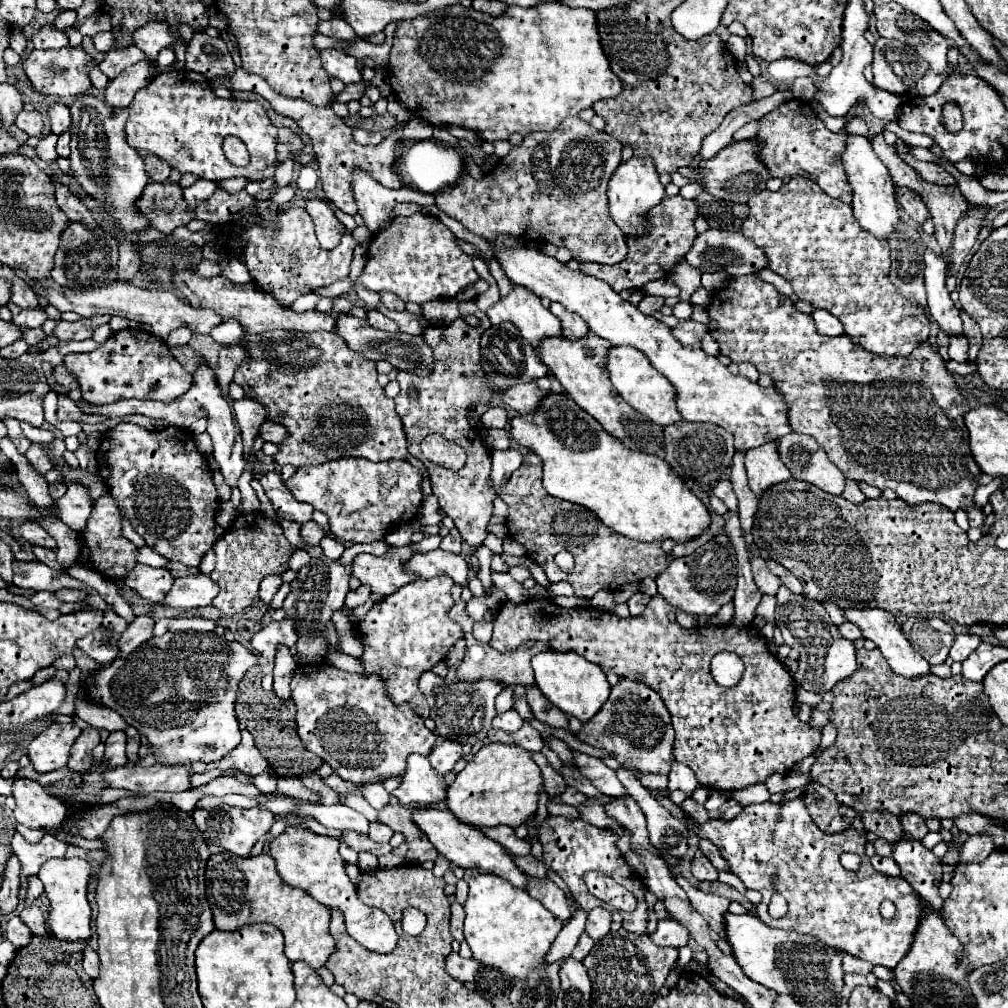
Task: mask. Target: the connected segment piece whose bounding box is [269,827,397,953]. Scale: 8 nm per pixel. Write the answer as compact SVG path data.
M287 827L277 839L271 841L269 853L277 863L279 877L299 889L305 889L313 899L323 903L329 909L339 909L345 915L347 933L361 943L365 949L377 953L389 953L397 945L397 933L391 919L373 907L367 907L357 897L357 889L351 883L349 875L345 873L345 861L339 855L339 839L337 837L323 837L309 829L301 827Z

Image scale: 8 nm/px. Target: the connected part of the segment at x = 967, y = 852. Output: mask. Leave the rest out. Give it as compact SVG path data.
M987 835L969 837L959 851L959 861L983 861L993 849L995 845Z

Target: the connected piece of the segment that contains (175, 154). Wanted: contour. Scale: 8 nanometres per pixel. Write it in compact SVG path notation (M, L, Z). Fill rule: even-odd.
M181 71L159 73L145 89L137 91L129 105L129 119L125 125L129 145L137 151L157 155L173 169L193 173L199 179L211 179L215 183L229 177L249 177L251 181L263 179L261 171L277 159L277 127L271 125L261 103L221 99L207 83L201 87L201 81L191 77L195 75L185 75ZM227 135L239 137L247 145L247 167L235 167L227 161L223 153L223 141Z

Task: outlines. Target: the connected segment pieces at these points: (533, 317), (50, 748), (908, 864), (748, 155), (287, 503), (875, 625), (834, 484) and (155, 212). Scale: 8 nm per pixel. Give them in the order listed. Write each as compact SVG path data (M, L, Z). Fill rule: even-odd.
M513 287L513 291L497 301L487 315L493 325L501 321L515 323L535 351L539 351L543 339L563 335L561 321L541 305L541 299L535 293L525 291L523 287Z
M51 723L27 745L27 755L35 771L47 773L65 767L71 747L79 735L81 727L75 723Z
M901 837L893 843L893 859L901 867L901 877L933 907L943 909L943 899L937 893L941 883L941 859L933 855L921 841Z
M743 139L743 141L733 141L717 157L701 165L701 173L705 177L705 189L725 201L735 201L735 203L747 203L753 193L759 193L765 189L765 181L769 179L769 169L765 169L763 161L759 159L761 151L761 141L759 139Z
M275 471L263 475L261 479L261 485L267 493L267 497L271 499L273 503L273 509L277 511L277 515L281 519L287 519L287 521L295 521L299 525L307 523L309 519L313 519L313 507L307 505L307 503L301 503L297 499L293 499L293 495L289 493L289 489L285 487L281 475L277 475Z
M843 609L843 613L851 623L855 623L863 631L865 639L871 639L877 645L877 649L883 653L883 657L887 659L887 663L891 665L891 669L895 673L899 673L901 677L911 677L911 679L931 675L931 665L917 651L913 651L913 645L903 635L901 625L897 623L897 619L889 611L881 611L881 609Z
M789 433L777 441L779 457L795 479L817 485L819 489L841 495L845 487L843 473L829 461L827 453L809 435Z
M149 183L139 209L149 217L149 225L159 229L163 235L171 235L177 225L187 225L191 221L191 211L183 201L183 191L173 183Z

